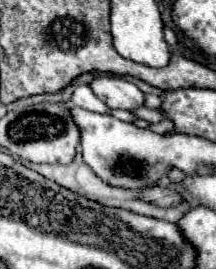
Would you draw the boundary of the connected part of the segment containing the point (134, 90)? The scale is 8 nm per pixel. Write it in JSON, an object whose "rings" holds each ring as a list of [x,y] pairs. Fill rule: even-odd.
{"rings":[[[98,77],[90,83],[90,89],[100,97],[110,109],[136,111],[144,107],[144,93],[130,81],[120,77]]]}

